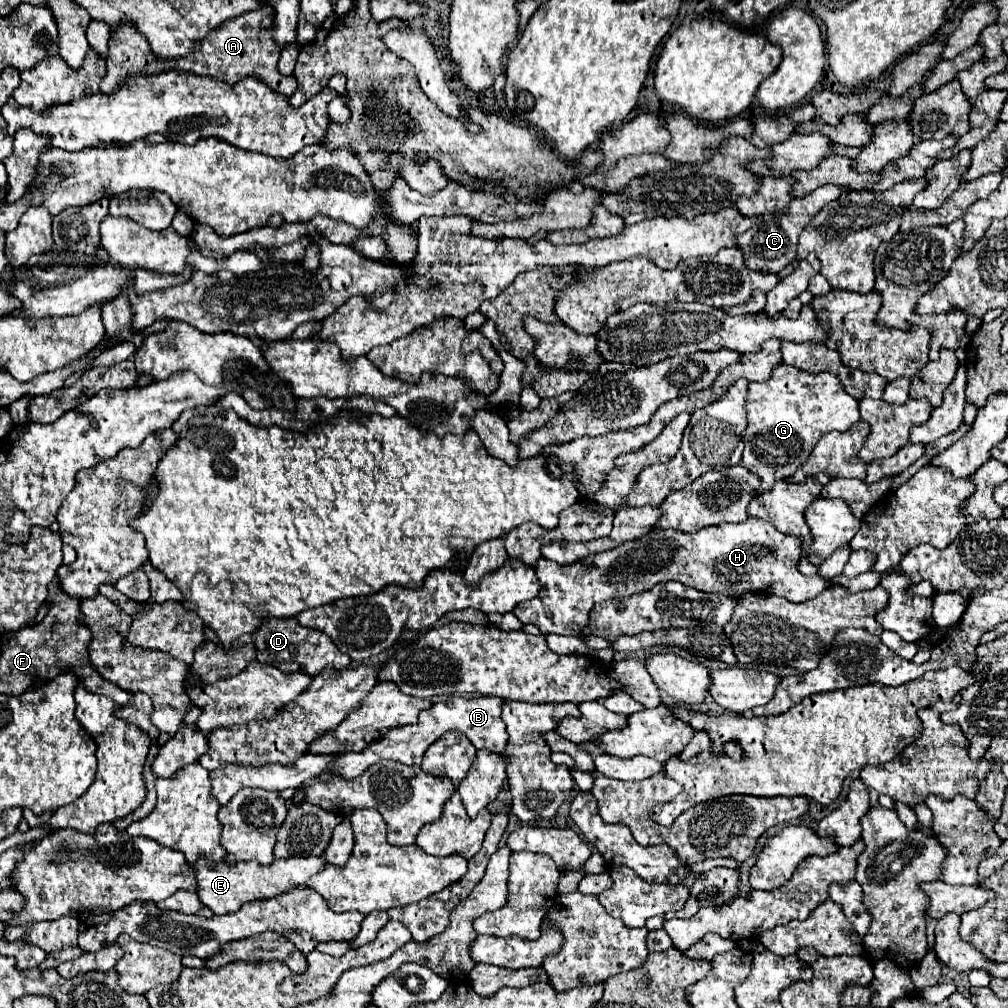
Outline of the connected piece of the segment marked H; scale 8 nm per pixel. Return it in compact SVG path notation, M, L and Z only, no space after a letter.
M746 519L736 525L712 525L704 527L698 533L686 535L678 531L658 531L652 529L648 535L636 541L626 541L610 551L588 555L586 559L572 563L572 565L558 565L550 559L538 559L538 579L540 579L540 593L536 599L530 599L526 603L520 603L514 609L514 615L522 623L532 623L540 629L542 635L580 635L580 629L588 623L588 613L596 603L602 603L606 599L624 599L632 597L636 593L652 589L656 583L666 581L680 581L686 587L694 587L704 593L720 593L728 597L742 597L750 591L762 591L762 593L774 593L780 595L792 603L802 603L808 599L814 599L820 591L828 587L828 581L818 577L806 577L802 575L796 565L802 557L802 547L798 537L782 535L776 527L770 527L770 523L762 523L760 519Z

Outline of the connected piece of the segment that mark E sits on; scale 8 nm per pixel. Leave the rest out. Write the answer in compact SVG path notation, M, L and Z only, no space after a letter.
M198 857L192 865L196 875L196 893L204 907L212 909L214 915L226 915L230 911L238 911L242 903L262 899L262 897L276 897L286 891L292 891L304 885L312 875L322 871L326 861L322 857L290 857L290 859L274 859L272 865L262 865L256 861L250 863L236 863L228 865L224 861L210 861L208 857Z

